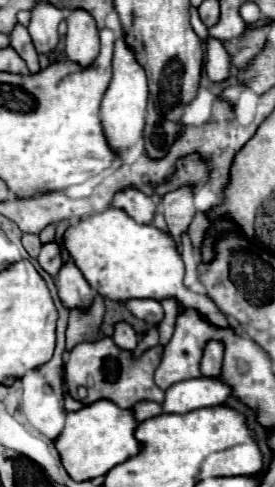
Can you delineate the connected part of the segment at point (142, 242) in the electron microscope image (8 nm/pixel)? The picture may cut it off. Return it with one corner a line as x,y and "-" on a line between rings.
107,208
77,224
69,226
63,234
63,246
75,266
87,276
91,288
109,300
127,302
133,298
177,298
185,308
195,308
205,314
210,322
222,328
230,326
226,316
206,295
191,292
183,284
183,260
177,252
175,240
157,230
153,224
137,224
123,210

